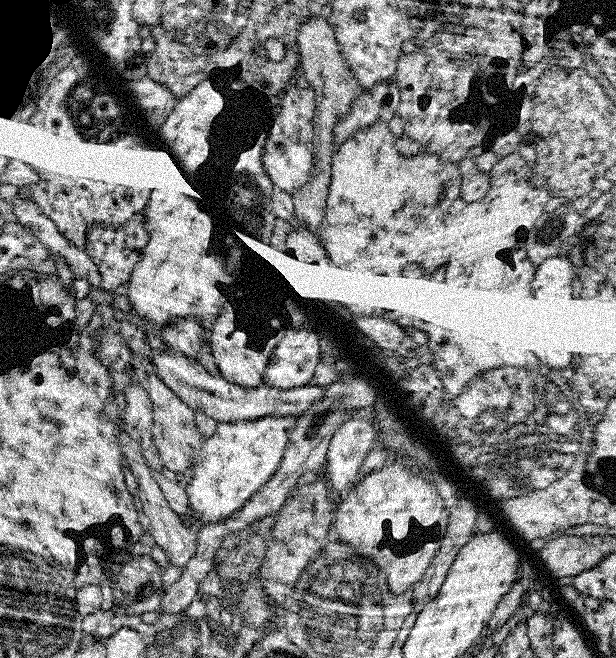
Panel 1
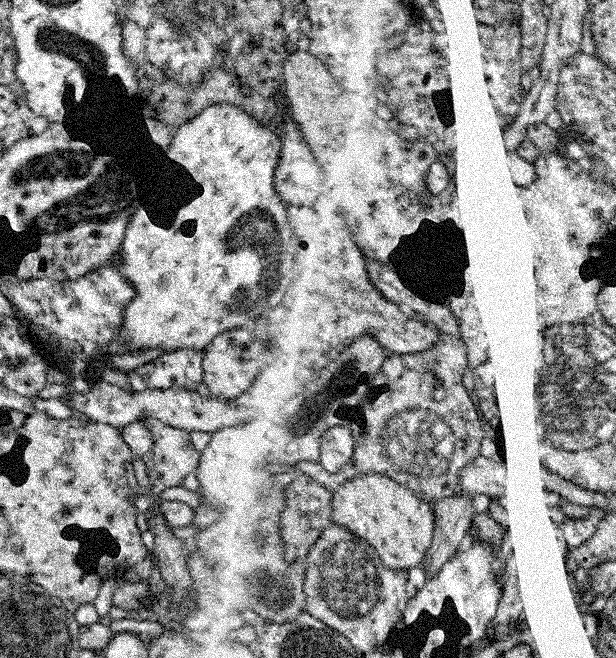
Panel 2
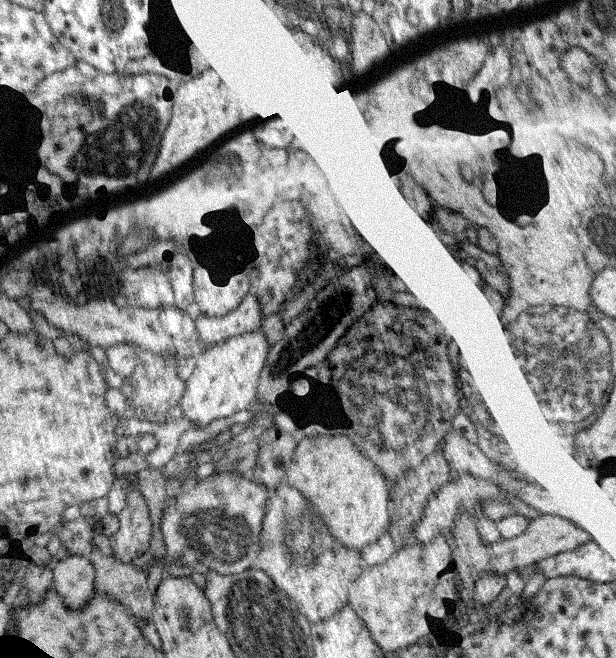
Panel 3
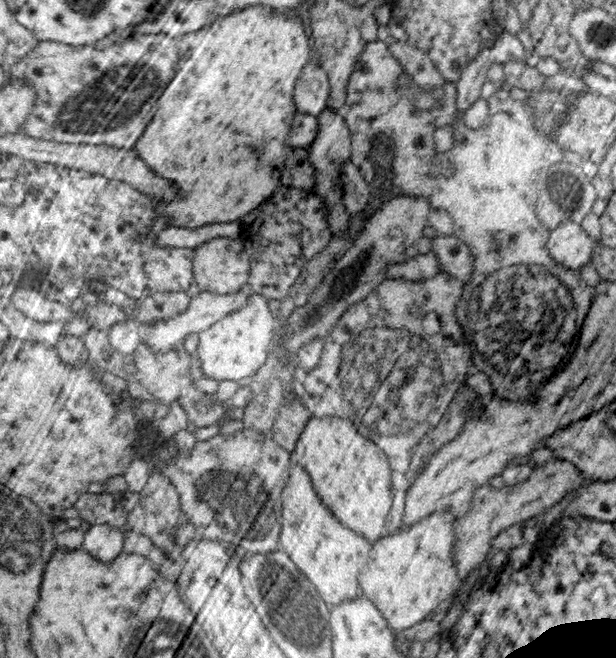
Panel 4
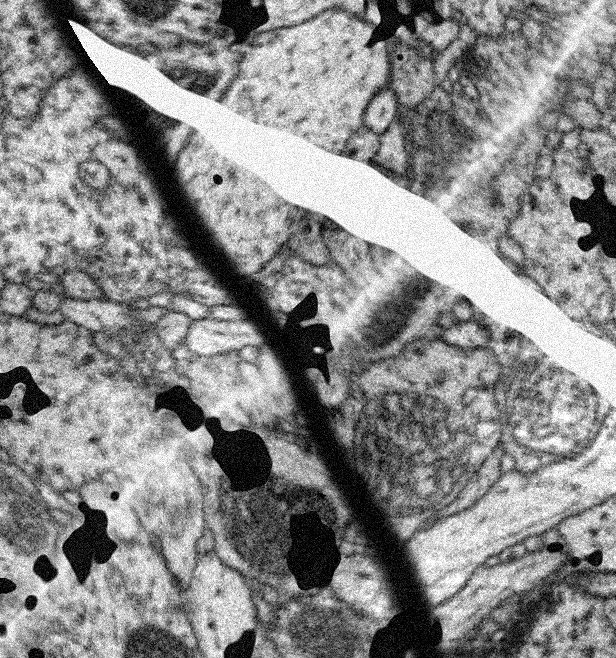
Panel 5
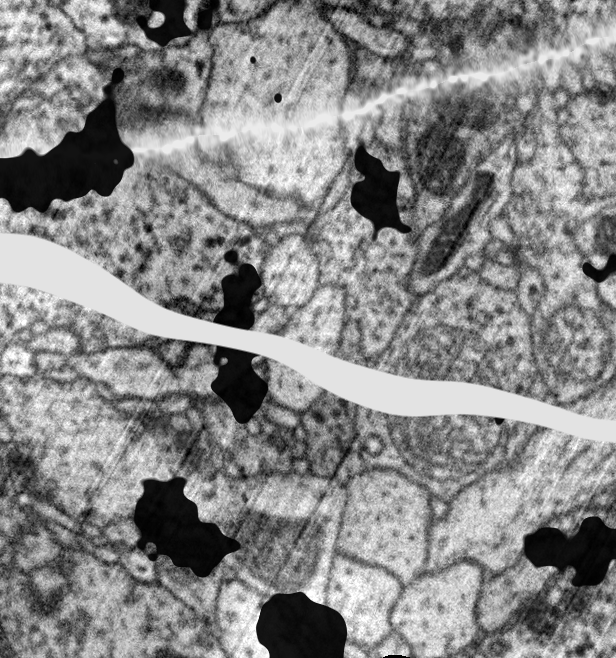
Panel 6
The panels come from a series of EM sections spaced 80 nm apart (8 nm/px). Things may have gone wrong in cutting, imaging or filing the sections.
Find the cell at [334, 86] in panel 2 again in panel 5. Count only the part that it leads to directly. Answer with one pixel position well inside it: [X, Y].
[412, 78]

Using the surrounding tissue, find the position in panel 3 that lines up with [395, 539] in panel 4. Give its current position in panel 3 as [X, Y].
[385, 568]

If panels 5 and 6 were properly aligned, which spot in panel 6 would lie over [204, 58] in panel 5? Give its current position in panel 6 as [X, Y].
[183, 51]

